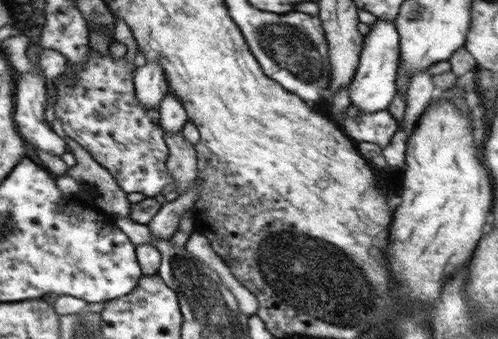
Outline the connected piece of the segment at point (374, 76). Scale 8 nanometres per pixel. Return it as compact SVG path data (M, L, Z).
M377 19L377 22L370 26L370 32L365 36L365 42L360 54L359 66L355 76L348 86L351 105L355 105L368 113L380 110L386 110L394 101L397 93L397 69L399 68L399 33L395 23L387 19Z

